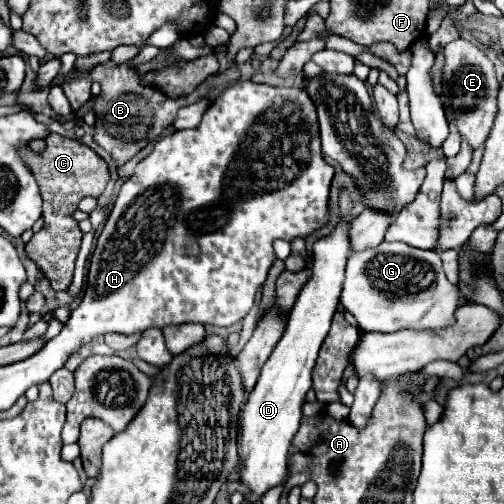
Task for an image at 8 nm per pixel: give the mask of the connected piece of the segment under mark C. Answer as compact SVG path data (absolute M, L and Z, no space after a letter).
M58 134L48 136L42 152L34 152L28 148L28 144L20 144L20 158L34 174L44 198L44 228L26 244L26 256L44 272L54 290L66 290L72 282L74 260L82 242L82 232L78 222L72 218L72 212L78 208L78 202L84 196L98 198L104 192L110 180L108 164L86 144Z

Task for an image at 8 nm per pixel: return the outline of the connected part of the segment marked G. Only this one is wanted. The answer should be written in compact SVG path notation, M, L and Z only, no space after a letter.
M382 242L378 248L368 252L350 254L340 304L344 310L354 314L360 330L364 332L396 332L400 328L438 330L454 324L454 312L460 306L460 290L446 278L438 252L416 250L404 242Z

